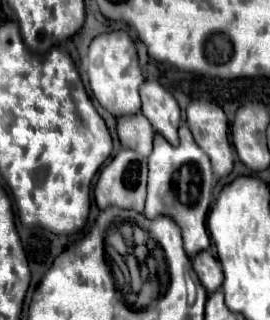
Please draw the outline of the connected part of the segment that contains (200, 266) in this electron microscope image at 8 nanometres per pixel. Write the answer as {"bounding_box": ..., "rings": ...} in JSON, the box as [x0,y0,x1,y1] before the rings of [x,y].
{"bounding_box":[191,250,223,294],"rings":[[[201,250],[199,254],[195,254],[191,258],[193,262],[193,268],[201,280],[201,284],[205,286],[205,290],[211,294],[215,290],[219,290],[219,286],[223,284],[223,272],[221,272],[221,264],[219,260],[215,260],[211,256],[211,252],[207,250]]]}

